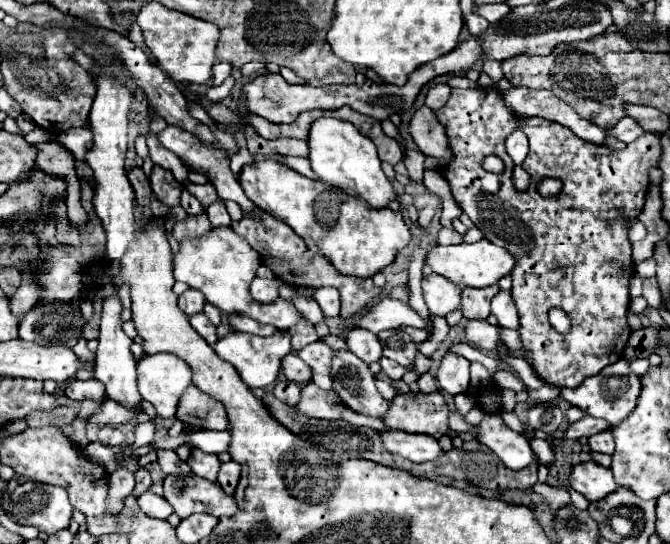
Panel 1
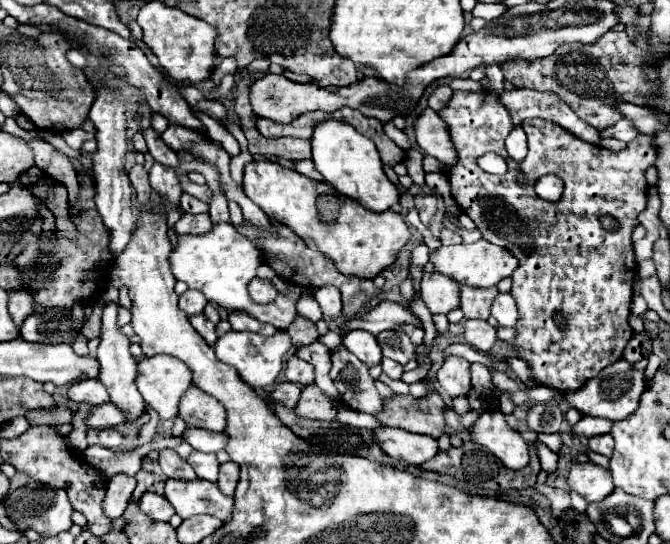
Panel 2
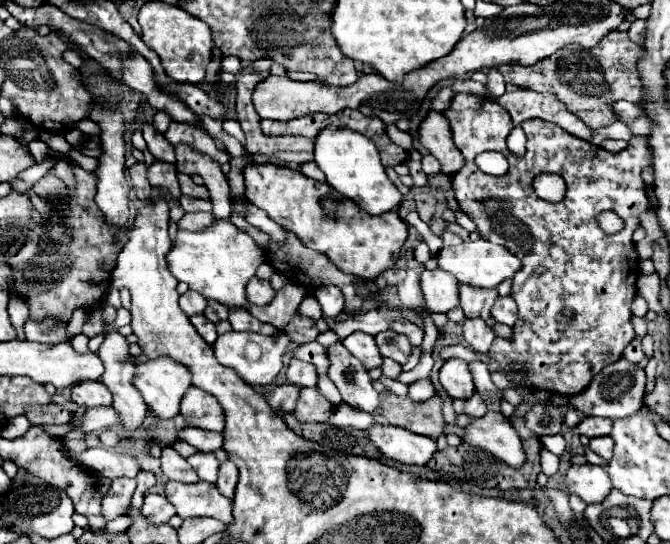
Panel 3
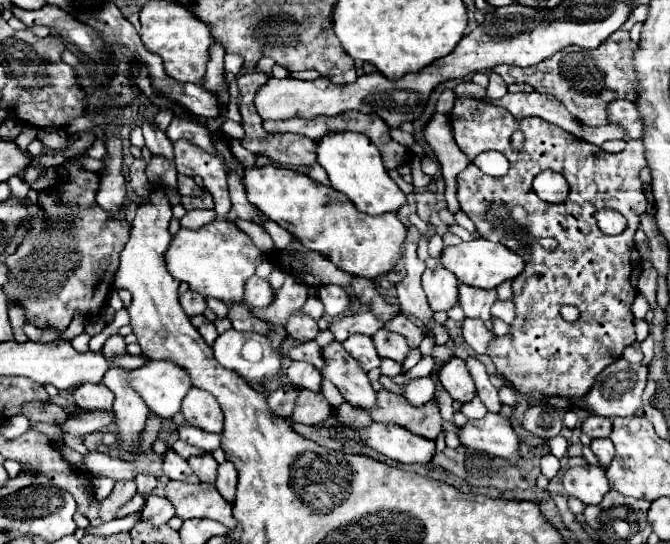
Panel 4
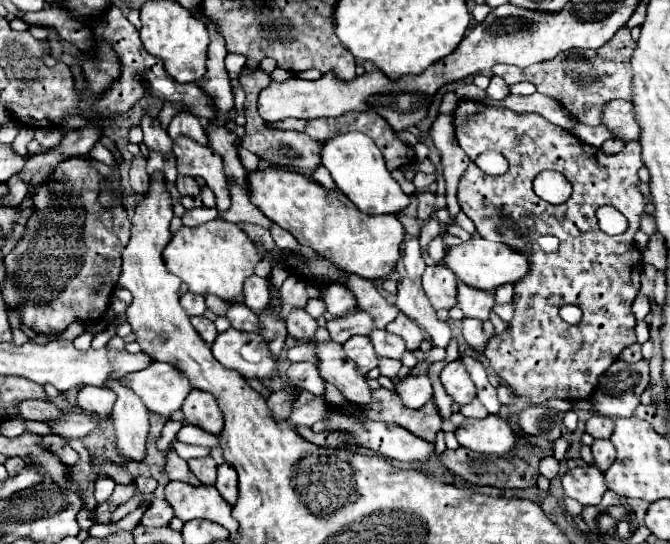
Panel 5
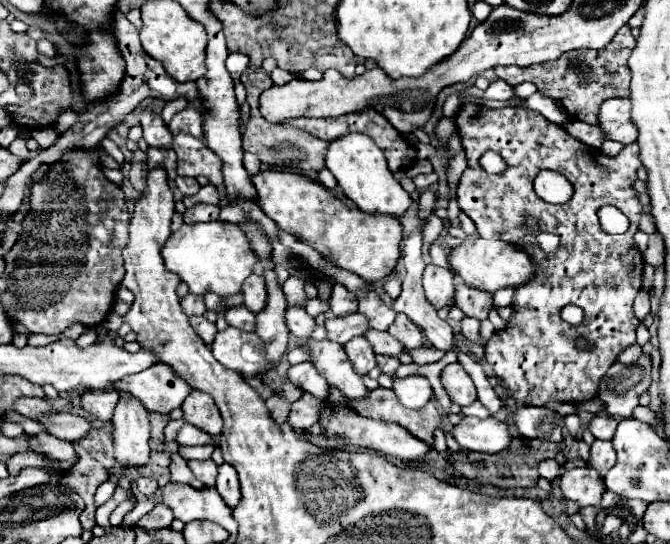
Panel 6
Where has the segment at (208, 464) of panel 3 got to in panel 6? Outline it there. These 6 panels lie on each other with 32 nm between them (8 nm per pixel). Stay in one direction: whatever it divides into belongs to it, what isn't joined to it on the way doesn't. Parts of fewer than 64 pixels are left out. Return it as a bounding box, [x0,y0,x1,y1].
[188,458,216,486]

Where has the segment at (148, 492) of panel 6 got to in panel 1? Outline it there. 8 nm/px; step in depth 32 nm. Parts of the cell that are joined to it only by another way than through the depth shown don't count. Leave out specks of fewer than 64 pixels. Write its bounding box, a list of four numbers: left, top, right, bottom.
[132,468,152,492]

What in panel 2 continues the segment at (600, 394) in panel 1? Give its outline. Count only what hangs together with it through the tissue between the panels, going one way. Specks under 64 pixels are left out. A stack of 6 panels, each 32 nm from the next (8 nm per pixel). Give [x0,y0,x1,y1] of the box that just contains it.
[564,358,644,422]

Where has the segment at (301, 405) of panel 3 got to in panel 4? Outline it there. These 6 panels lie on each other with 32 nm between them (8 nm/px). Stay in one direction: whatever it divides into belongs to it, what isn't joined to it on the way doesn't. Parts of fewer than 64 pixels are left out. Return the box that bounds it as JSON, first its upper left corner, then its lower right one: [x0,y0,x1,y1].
[292,388,334,424]

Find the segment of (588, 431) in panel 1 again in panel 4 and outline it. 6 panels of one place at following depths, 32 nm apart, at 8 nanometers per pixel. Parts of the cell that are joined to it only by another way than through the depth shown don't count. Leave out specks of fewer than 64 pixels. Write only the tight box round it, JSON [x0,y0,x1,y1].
[582,416,612,438]

